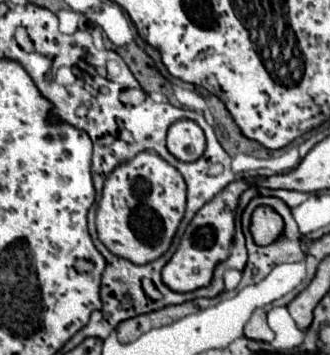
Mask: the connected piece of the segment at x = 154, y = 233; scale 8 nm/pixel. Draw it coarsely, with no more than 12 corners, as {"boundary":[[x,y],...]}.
{"boundary":[[143,151],[105,181],[101,243],[147,265],[167,253],[185,181]]}

